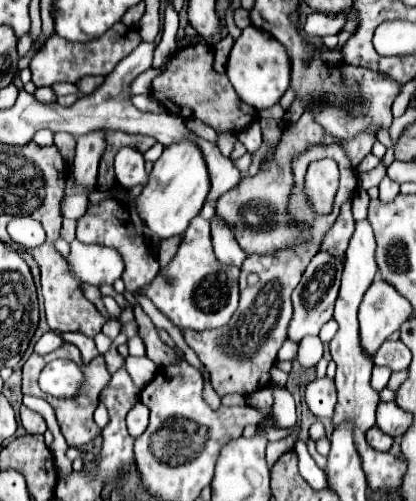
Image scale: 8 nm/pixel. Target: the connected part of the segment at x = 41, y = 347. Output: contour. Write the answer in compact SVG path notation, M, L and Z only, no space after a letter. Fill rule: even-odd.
M49 331L49 333L45 333L45 335L35 343L35 351L37 351L37 353L51 353L51 351L55 351L57 347L61 347L61 343L63 343L63 339L61 339L57 333Z

